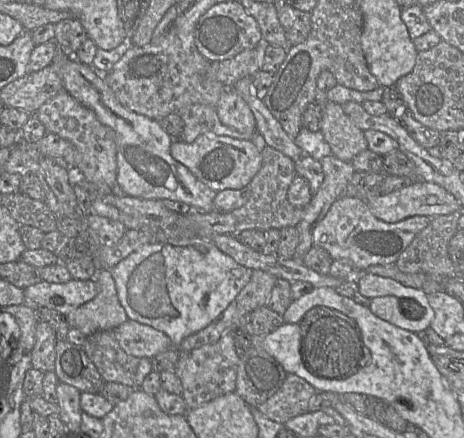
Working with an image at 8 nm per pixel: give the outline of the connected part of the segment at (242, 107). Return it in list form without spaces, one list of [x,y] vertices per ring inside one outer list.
[[[233,86],[226,87],[221,94],[216,111],[222,124],[247,136],[255,136],[257,133],[256,121],[250,107]]]

